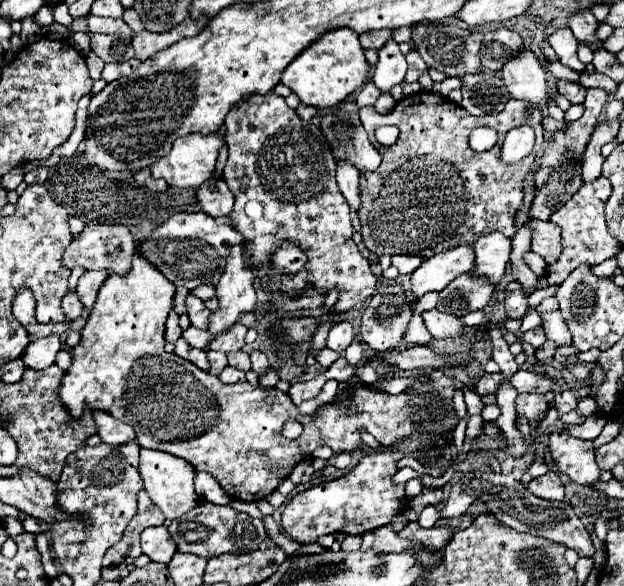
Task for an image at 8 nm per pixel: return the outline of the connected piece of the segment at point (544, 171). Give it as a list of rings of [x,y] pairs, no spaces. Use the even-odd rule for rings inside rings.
[[[587,88],[587,96],[585,96],[585,112],[579,120],[567,124],[565,132],[555,132],[553,134],[553,144],[549,148],[543,150],[543,156],[539,158],[539,168],[535,172],[535,200],[531,204],[529,214],[537,220],[549,220],[551,214],[563,206],[573,194],[575,190],[579,190],[581,182],[581,154],[589,142],[589,136],[597,124],[597,118],[601,116],[603,108],[607,104],[607,92],[603,88]]]

